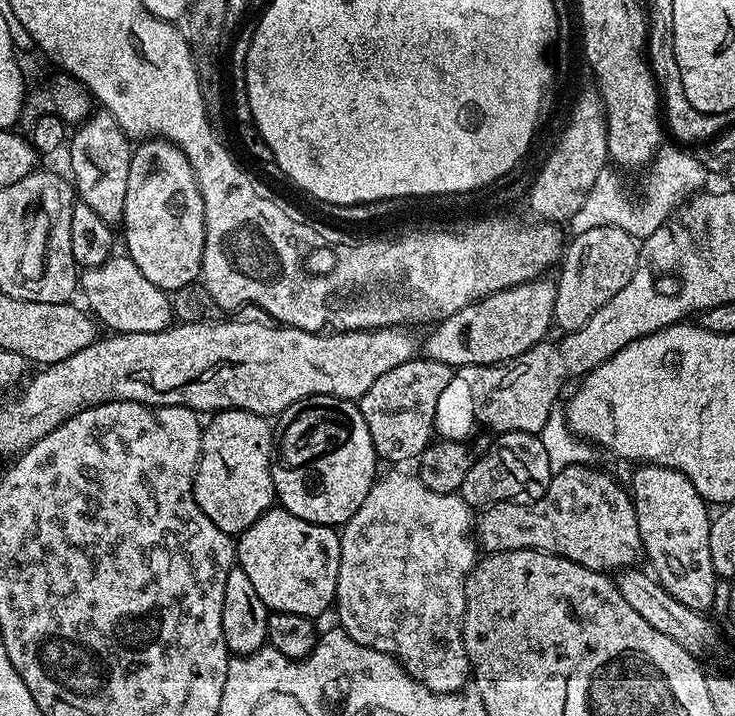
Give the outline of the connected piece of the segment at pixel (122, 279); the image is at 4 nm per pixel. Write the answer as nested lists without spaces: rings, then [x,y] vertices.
[[[114,254],[106,262],[83,269],[78,276],[78,288],[88,299],[91,315],[113,333],[160,332],[173,323],[169,293],[154,286],[154,282],[146,282],[142,270],[126,254]]]

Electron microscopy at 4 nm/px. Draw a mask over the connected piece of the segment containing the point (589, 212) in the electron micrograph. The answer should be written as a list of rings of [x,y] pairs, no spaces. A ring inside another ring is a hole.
[[[672,142],[663,143],[648,166],[646,176],[646,202],[643,206],[633,204],[629,196],[622,191],[621,180],[613,174],[613,169],[606,168],[594,182],[593,189],[586,196],[582,209],[578,210],[568,222],[573,235],[586,233],[595,227],[614,225],[630,233],[638,242],[645,240],[658,230],[660,225],[673,215],[690,195],[701,191],[710,180],[710,174],[695,153],[681,148]]]

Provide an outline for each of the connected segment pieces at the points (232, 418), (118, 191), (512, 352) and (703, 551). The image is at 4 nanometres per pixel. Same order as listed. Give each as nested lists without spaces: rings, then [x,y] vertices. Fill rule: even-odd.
[[[225,408],[203,425],[200,437],[200,461],[194,478],[194,498],[218,526],[229,534],[244,532],[254,521],[273,507],[276,487],[272,481],[274,428],[265,417],[241,408]]]
[[[96,110],[89,115],[83,124],[71,133],[66,144],[68,164],[72,167],[70,179],[79,203],[90,206],[102,222],[113,226],[119,225],[124,219],[126,206],[126,178],[130,178],[130,162],[134,151],[133,141],[124,133],[122,126],[114,114]]]
[[[537,278],[527,280],[525,284],[515,284],[509,288],[503,288],[484,296],[475,304],[466,306],[454,314],[443,317],[435,325],[436,328],[425,340],[422,340],[422,352],[427,359],[434,362],[449,364],[454,370],[466,366],[482,366],[483,364],[503,364],[506,360],[518,358],[526,350],[530,350],[536,344],[545,339],[548,327],[553,327],[554,298],[556,297],[556,285],[551,279]]]
[[[641,464],[635,470],[637,472],[632,476],[630,495],[634,514],[638,518],[638,534],[644,543],[643,555],[646,557],[646,564],[647,560],[649,564],[647,567],[654,573],[657,582],[671,596],[678,598],[678,602],[682,602],[682,606],[690,606],[690,610],[701,614],[707,613],[707,608],[716,600],[718,583],[714,562],[710,558],[712,516],[708,501],[700,497],[698,490],[694,490],[694,482],[690,482],[690,478],[686,478],[686,474],[678,470],[658,464]]]

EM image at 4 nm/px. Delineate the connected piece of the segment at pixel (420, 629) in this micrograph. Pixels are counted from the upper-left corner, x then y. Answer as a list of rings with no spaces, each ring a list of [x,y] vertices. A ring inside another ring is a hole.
[[[392,470],[381,475],[370,486],[370,494],[366,494],[366,502],[354,510],[352,517],[339,529],[340,534],[340,565],[338,566],[338,582],[336,583],[336,599],[334,601],[334,613],[338,619],[339,627],[354,642],[358,642],[367,648],[378,650],[382,654],[390,654],[401,666],[416,679],[423,688],[432,692],[459,692],[470,680],[470,665],[468,655],[464,649],[464,582],[472,569],[476,567],[478,559],[478,544],[474,539],[474,512],[468,504],[454,492],[438,494],[430,490],[420,481],[419,475],[404,470]]]

